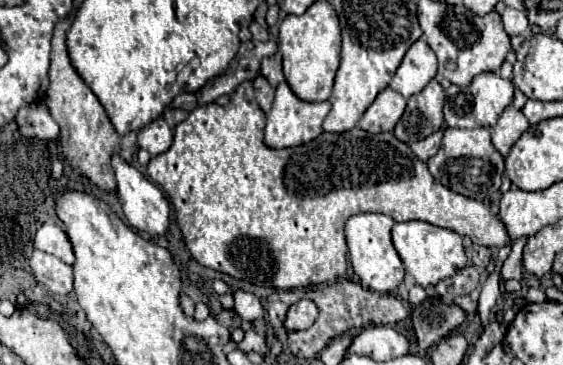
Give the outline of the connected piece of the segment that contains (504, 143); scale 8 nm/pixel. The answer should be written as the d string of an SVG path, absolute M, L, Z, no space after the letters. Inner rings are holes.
M508 106L500 114L498 124L492 128L492 144L496 146L496 150L502 156L506 156L510 152L510 148L514 146L514 142L528 130L528 126L530 126L530 122L522 114L522 110Z

